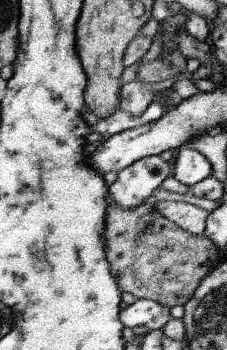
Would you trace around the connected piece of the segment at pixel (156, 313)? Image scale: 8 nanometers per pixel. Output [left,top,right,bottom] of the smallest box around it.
[117,299,171,330]

